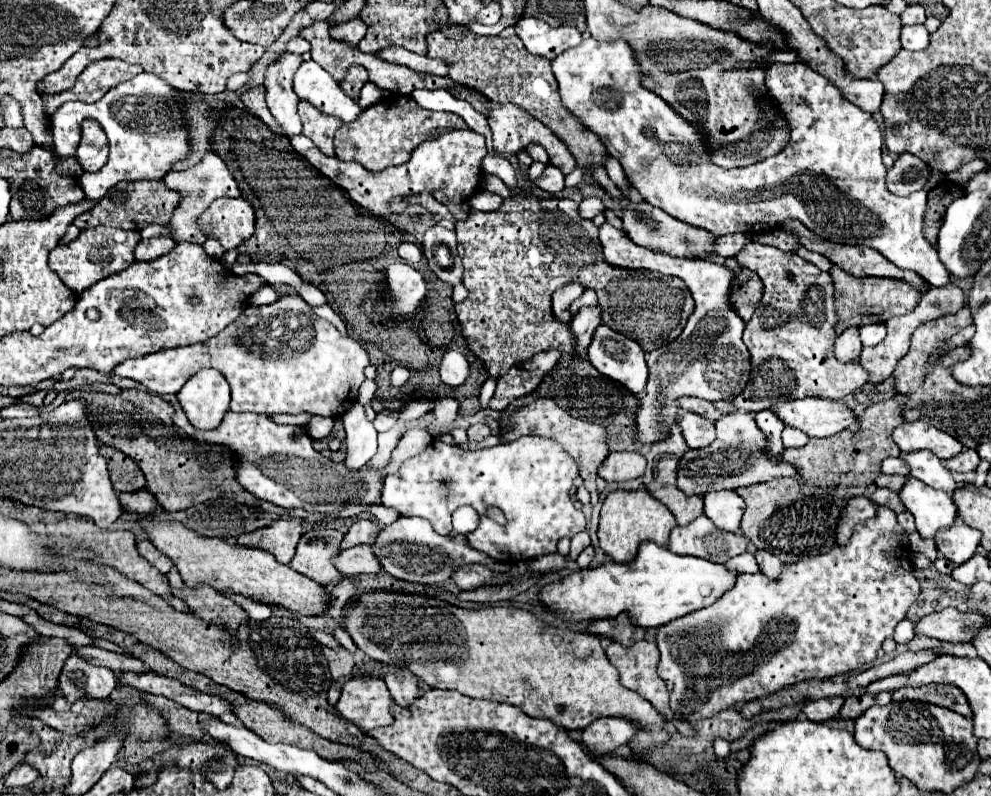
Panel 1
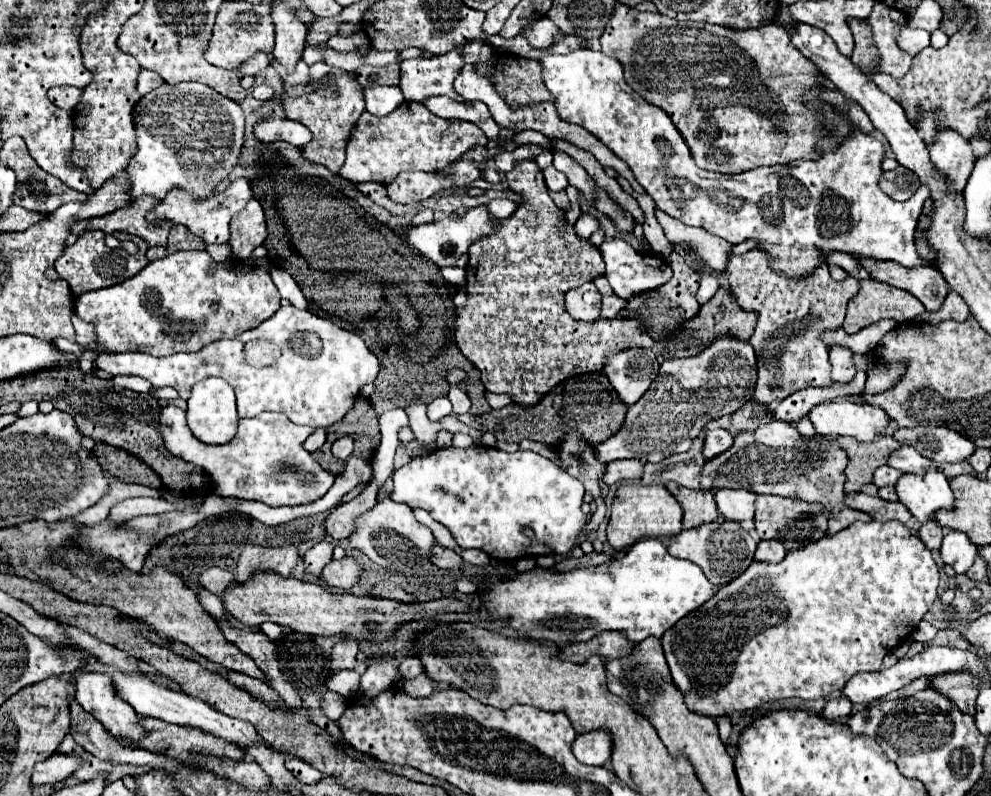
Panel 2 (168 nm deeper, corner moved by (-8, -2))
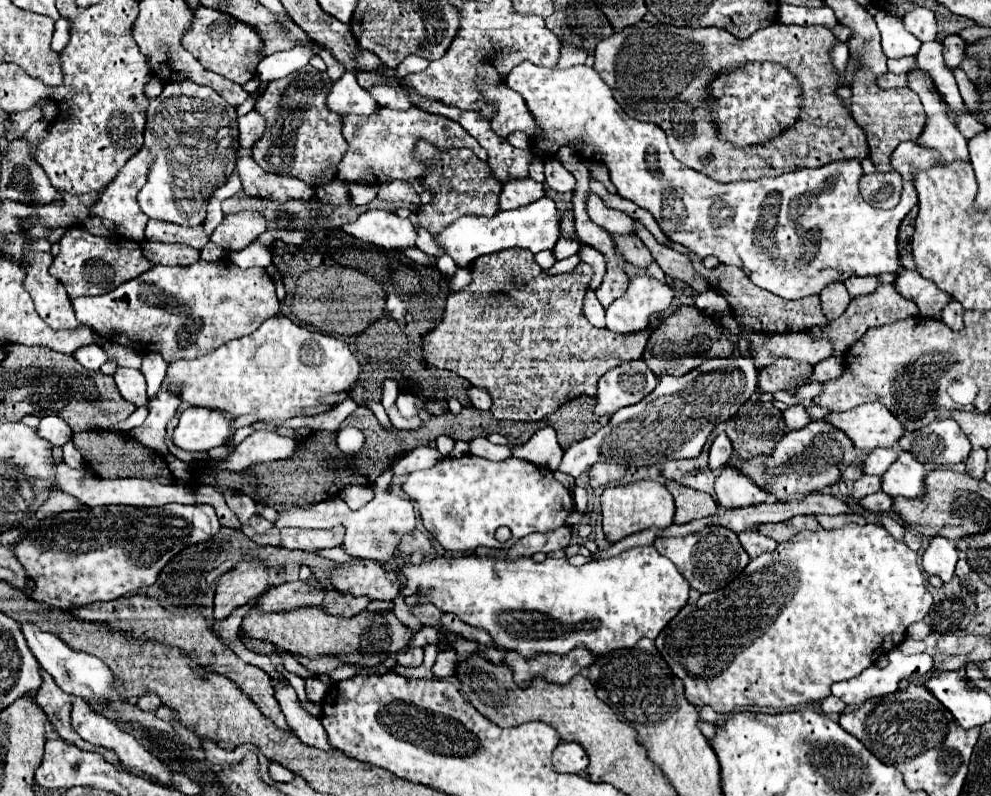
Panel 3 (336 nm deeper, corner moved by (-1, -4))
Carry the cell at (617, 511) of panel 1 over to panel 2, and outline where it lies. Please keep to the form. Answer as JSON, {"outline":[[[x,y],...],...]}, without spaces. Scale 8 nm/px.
{"outline":[[[620,485],[608,521],[608,541],[616,551],[644,537],[674,537],[682,531],[682,507],[664,485]]]}

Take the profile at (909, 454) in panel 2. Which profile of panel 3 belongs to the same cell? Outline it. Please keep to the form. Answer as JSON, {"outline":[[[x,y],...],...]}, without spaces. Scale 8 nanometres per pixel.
{"outline":[[[893,447],[873,449],[873,451],[865,457],[865,461],[863,461],[865,473],[867,473],[867,475],[879,475],[879,477],[881,477],[881,475],[891,467],[891,463],[897,461],[897,455],[899,455],[899,451],[893,449]]]}

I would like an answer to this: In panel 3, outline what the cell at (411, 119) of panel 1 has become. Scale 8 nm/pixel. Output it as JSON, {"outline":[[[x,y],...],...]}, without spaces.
{"outline":[[[381,107],[377,113],[373,113],[369,117],[345,115],[343,117],[343,137],[349,143],[349,149],[337,167],[339,169],[337,177],[341,181],[349,181],[349,183],[381,185],[381,183],[387,183],[393,179],[417,181],[427,171],[427,165],[415,157],[415,145],[419,139],[425,139],[427,143],[435,145],[437,151],[441,151],[441,153],[449,151],[449,149],[469,147],[481,161],[487,161],[487,151],[457,121],[423,111],[419,107],[413,107],[409,111],[393,111],[393,109]]]}

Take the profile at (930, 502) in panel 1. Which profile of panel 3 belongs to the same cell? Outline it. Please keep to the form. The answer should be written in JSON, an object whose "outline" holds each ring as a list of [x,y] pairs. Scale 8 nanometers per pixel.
{"outline":[[[901,451],[897,463],[889,467],[889,471],[881,477],[883,479],[883,491],[891,497],[905,497],[905,499],[917,499],[925,495],[925,467],[913,459],[913,455]]]}

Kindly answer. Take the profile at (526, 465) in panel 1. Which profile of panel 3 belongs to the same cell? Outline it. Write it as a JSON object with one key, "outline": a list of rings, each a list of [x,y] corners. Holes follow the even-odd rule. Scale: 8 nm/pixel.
{"outline":[[[471,453],[457,459],[443,457],[429,469],[409,473],[401,489],[417,505],[425,529],[441,547],[461,553],[471,553],[477,547],[509,549],[529,533],[565,527],[573,511],[571,491],[555,481],[549,469],[517,457],[503,461],[489,461]],[[501,525],[507,525],[513,533],[505,543],[495,539],[495,531]]]}

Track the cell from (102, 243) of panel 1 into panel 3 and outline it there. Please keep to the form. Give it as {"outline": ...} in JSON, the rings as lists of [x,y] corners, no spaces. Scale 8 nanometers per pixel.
{"outline":[[[69,229],[67,235],[61,237],[59,241],[61,251],[59,255],[53,259],[49,273],[53,277],[57,277],[71,299],[81,297],[81,295],[103,295],[113,291],[115,287],[119,287],[121,283],[139,277],[141,273],[145,273],[149,267],[153,267],[153,263],[149,263],[137,241],[131,239],[117,239],[117,237],[97,237],[91,235],[87,231],[81,229]]]}

